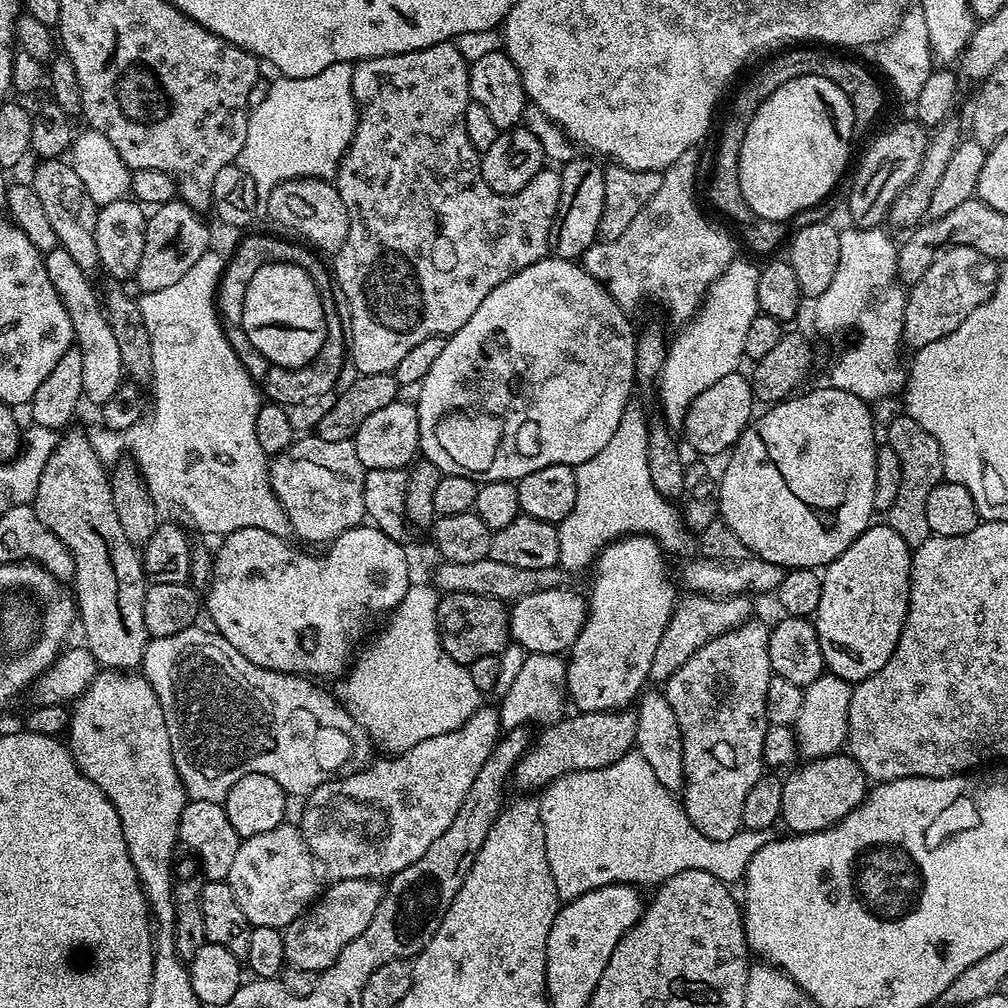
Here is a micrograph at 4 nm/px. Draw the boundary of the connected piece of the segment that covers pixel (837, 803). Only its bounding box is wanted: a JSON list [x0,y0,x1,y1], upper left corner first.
[780,754,870,834]

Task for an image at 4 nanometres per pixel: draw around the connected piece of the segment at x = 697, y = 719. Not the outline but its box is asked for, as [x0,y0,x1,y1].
[663,618,774,840]

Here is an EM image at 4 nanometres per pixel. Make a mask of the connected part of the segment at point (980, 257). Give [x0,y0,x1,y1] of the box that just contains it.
[903,244,997,350]

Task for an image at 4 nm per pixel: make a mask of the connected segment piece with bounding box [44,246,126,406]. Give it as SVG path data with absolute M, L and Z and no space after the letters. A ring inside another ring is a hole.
M57 246L55 250L47 253L44 256L44 265L54 290L62 298L62 306L66 306L66 314L70 314L74 344L82 354L84 400L87 403L96 404L96 406L103 406L110 398L114 398L114 394L119 390L121 384L125 383L126 373L122 364L121 351L118 350L117 339L114 338L114 333L110 328L105 306L98 297L98 288L96 290L95 286L88 281L91 280L89 273L84 272L82 266L78 266L78 262L74 262L74 258L70 258L70 254L65 248Z

